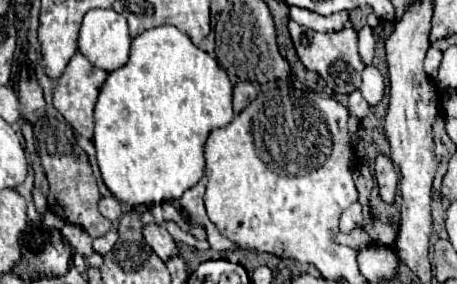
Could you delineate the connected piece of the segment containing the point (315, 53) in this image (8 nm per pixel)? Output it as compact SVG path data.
M289 20L289 32L291 32L291 40L295 44L297 56L305 64L305 68L311 72L317 72L327 84L331 84L331 86L337 84L337 94L351 94L353 90L357 90L361 86L361 72L365 66L361 64L361 58L357 54L357 32L351 26L341 28L337 32L321 34L321 32L309 30L309 28Z

